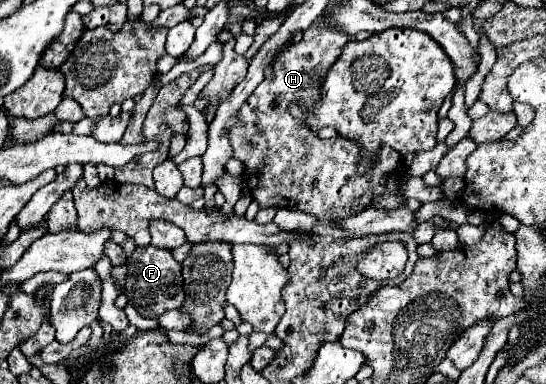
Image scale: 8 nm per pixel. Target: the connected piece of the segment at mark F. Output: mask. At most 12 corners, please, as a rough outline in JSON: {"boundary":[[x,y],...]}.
{"boundary":[[148,246],[128,258],[124,294],[140,316],[180,308],[182,266]]}

